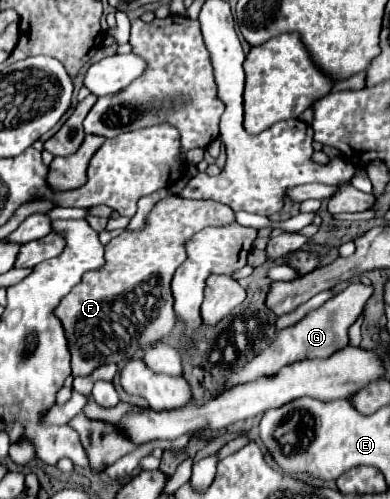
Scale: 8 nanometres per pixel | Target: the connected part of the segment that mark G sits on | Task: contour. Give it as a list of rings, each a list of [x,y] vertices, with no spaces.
[[[351,282],[343,292],[339,292],[335,298],[327,300],[321,308],[309,312],[301,322],[281,330],[269,348],[259,352],[251,362],[237,368],[237,372],[227,378],[227,388],[251,382],[259,376],[271,376],[285,364],[291,364],[291,362],[297,362],[303,358],[329,358],[337,350],[345,348],[349,342],[347,330],[355,322],[355,318],[361,314],[363,306],[371,298],[371,294],[373,294],[373,286],[365,286],[361,282]]]

